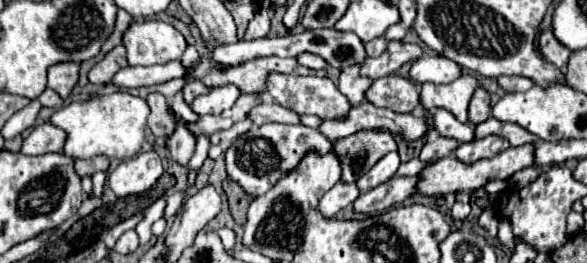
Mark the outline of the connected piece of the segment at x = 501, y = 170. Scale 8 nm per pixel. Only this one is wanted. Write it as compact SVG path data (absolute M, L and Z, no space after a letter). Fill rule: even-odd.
M519 145L519 147L509 147L503 153L495 155L493 159L479 159L475 163L463 163L455 155L447 155L431 165L425 167L421 173L421 181L417 185L419 193L437 197L437 195L447 195L447 193L457 193L457 191L475 191L479 187L485 187L493 179L509 179L513 173L535 165L535 145Z

